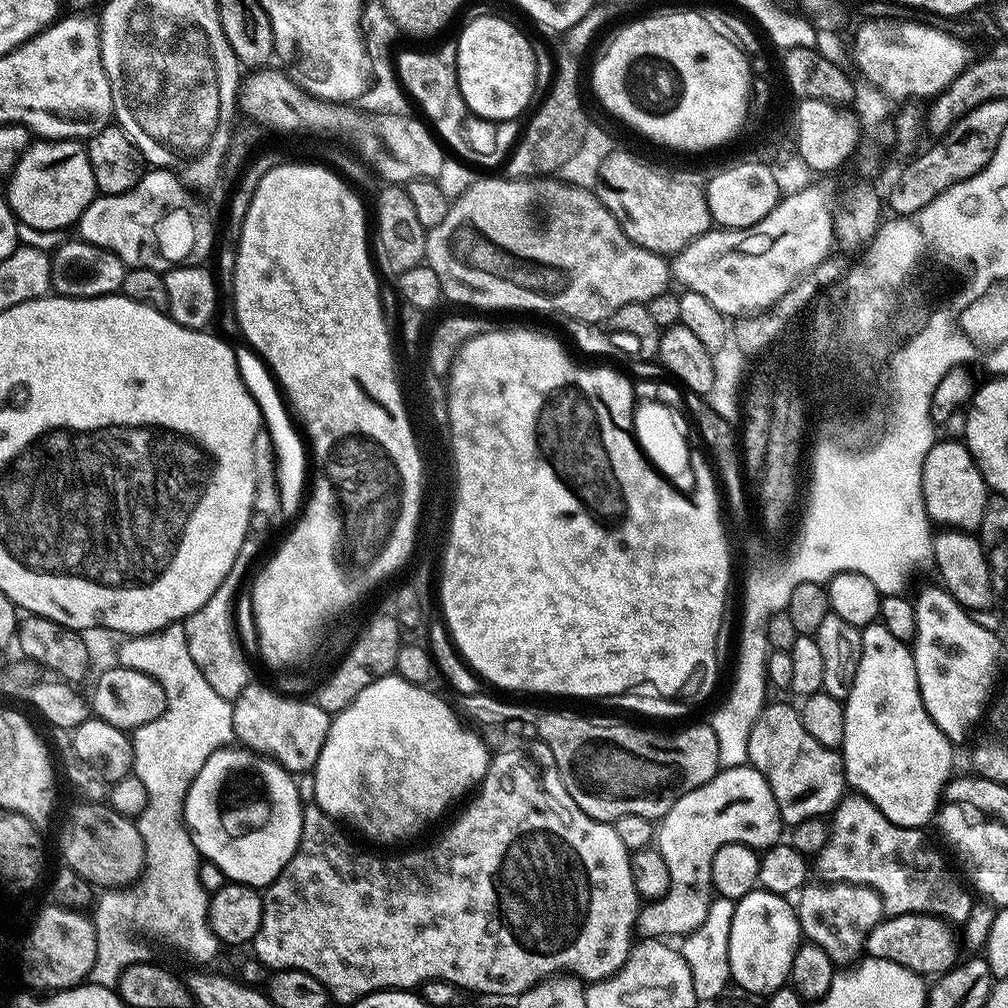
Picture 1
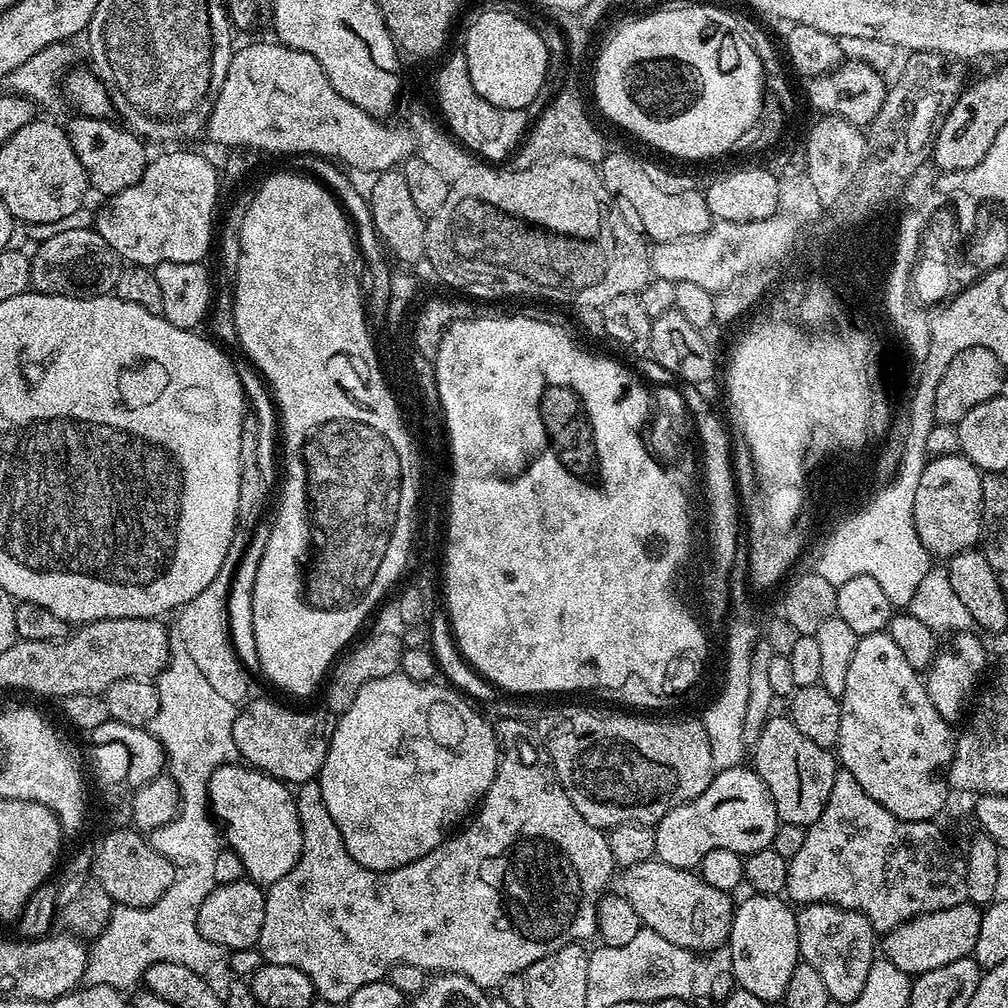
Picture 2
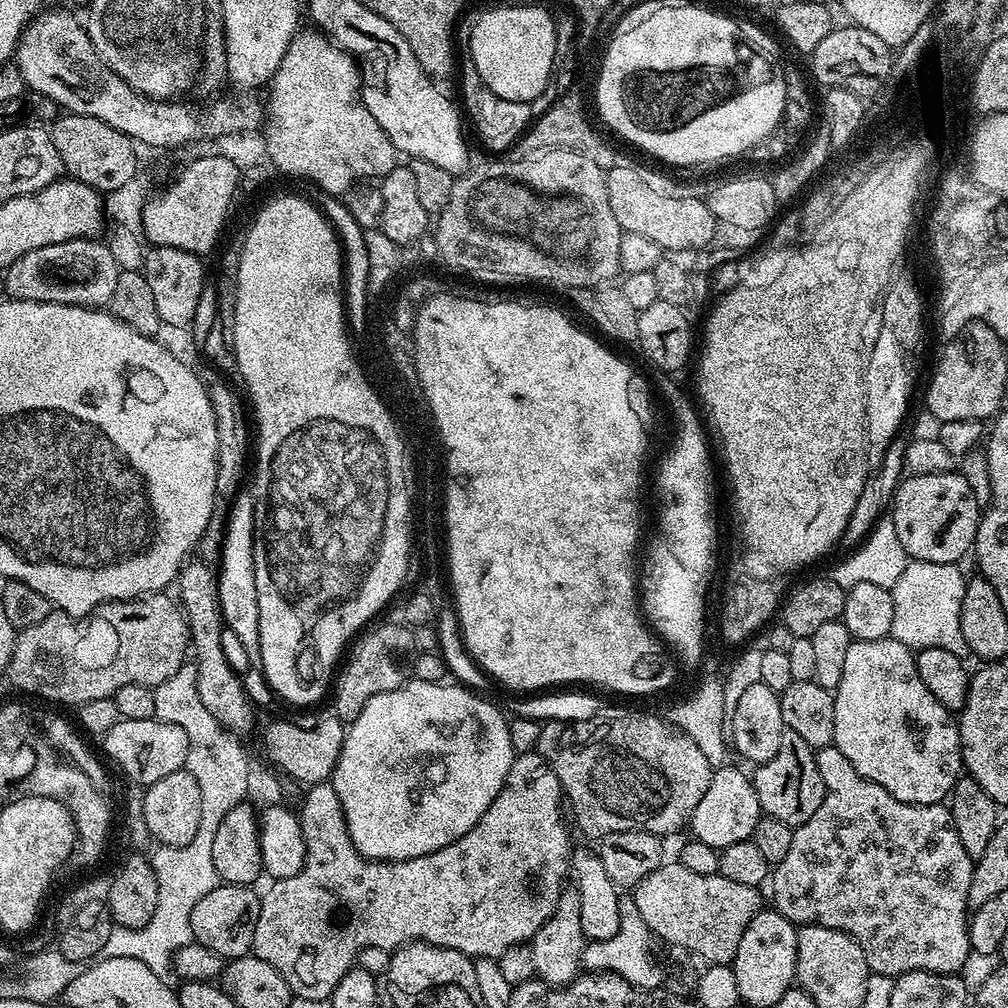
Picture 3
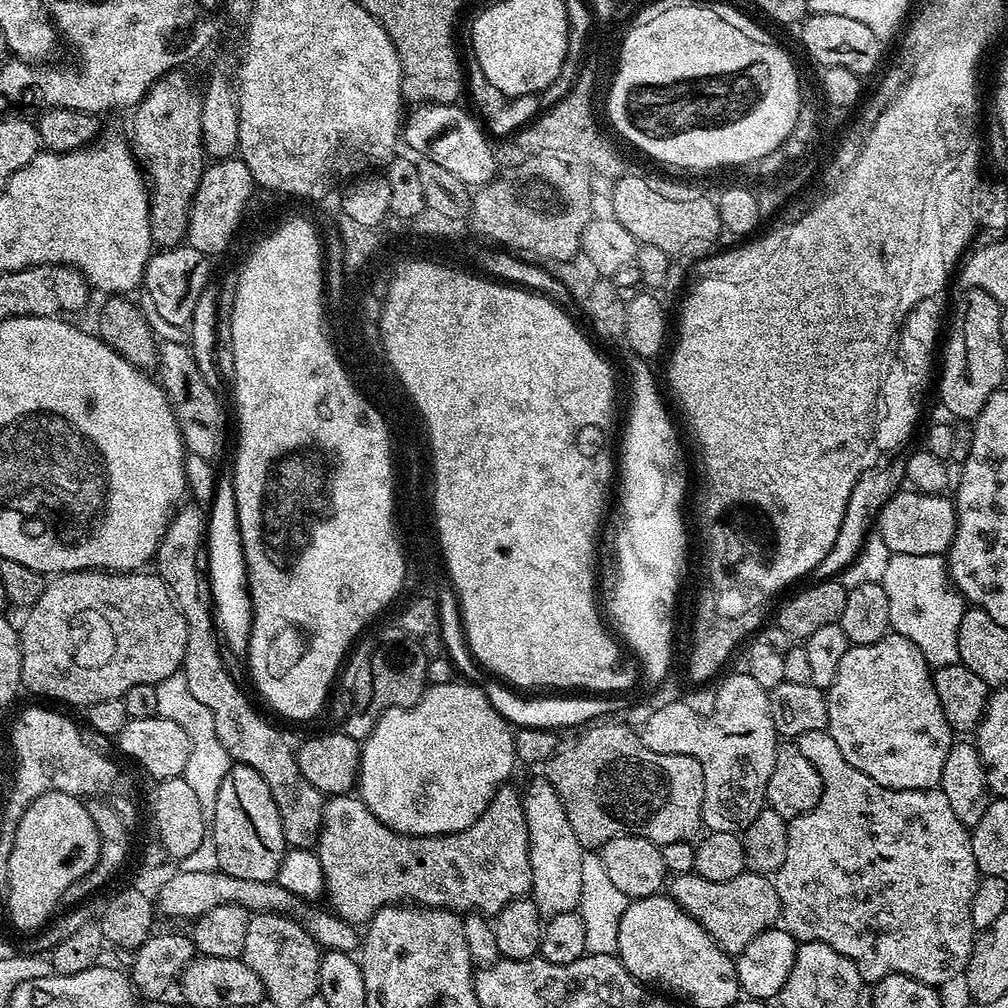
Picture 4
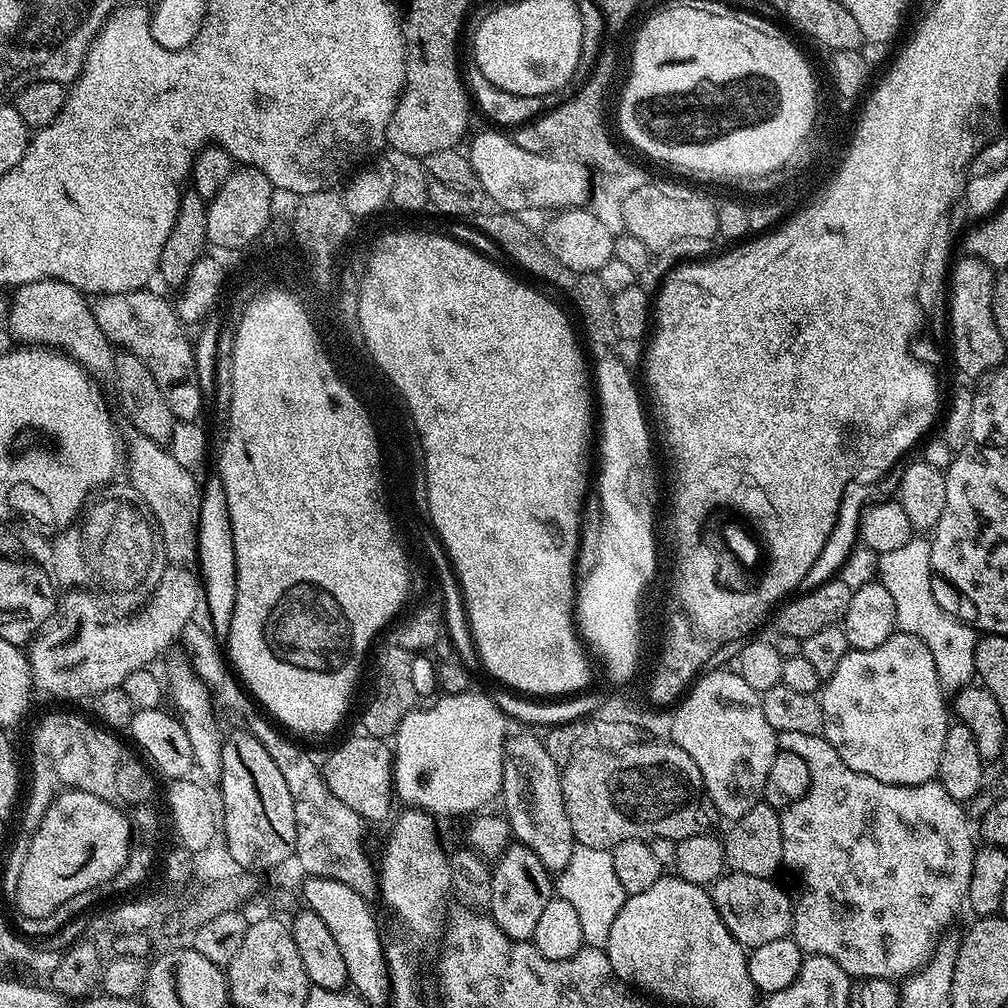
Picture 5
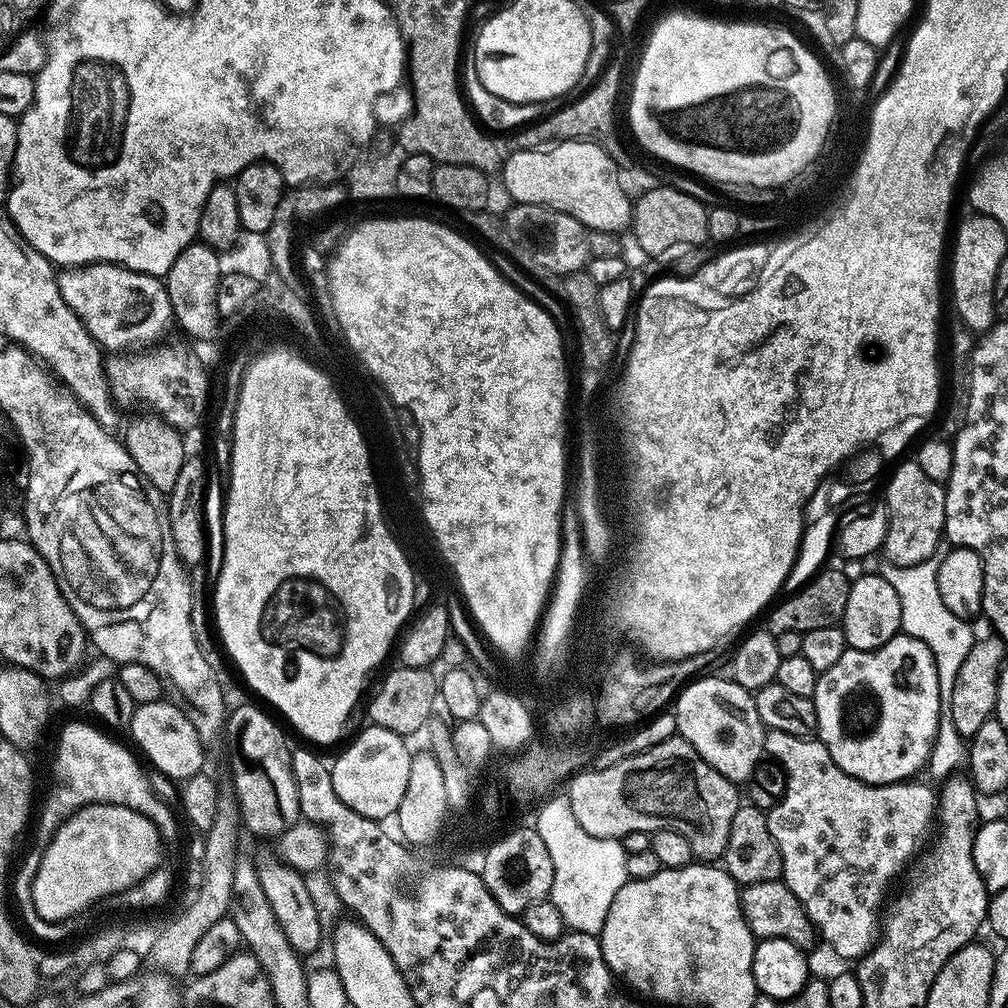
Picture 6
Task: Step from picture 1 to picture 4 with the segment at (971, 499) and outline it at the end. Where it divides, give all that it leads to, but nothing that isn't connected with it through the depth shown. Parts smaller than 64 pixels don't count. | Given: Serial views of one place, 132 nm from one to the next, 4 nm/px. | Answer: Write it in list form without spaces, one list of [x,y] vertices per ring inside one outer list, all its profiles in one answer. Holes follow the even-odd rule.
[[[899,490],[885,502],[879,515],[878,535],[893,554],[944,556],[952,545],[956,529],[956,505],[944,494]]]

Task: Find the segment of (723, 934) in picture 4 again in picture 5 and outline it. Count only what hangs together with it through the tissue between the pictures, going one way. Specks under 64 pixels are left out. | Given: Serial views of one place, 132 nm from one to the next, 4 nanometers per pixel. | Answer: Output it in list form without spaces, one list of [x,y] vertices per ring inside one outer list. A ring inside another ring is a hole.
[[[725,871],[723,876],[719,876],[716,883],[711,885],[710,895],[722,922],[726,922],[726,930],[734,934],[734,938],[745,949],[751,950],[762,946],[766,942],[778,942],[778,938],[789,938],[792,931],[792,898],[791,895],[776,885],[775,879],[753,878],[751,874],[741,872]]]

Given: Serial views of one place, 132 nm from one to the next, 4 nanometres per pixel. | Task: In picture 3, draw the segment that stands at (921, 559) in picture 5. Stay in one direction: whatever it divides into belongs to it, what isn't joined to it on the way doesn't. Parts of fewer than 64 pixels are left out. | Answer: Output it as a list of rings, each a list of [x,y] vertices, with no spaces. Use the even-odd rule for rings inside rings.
[[[909,559],[902,578],[890,589],[894,598],[894,622],[891,639],[902,642],[908,648],[937,648],[950,650],[961,658],[969,655],[966,638],[962,638],[962,594],[966,576],[960,573],[959,563],[922,562]]]

